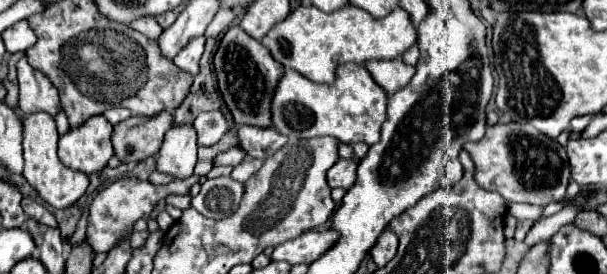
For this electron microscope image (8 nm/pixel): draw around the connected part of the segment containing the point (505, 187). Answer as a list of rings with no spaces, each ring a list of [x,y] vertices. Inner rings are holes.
[[[494,124],[486,128],[486,134],[478,142],[464,144],[470,158],[476,164],[474,178],[480,188],[498,192],[510,202],[526,202],[536,206],[546,206],[550,202],[558,202],[566,194],[566,186],[570,182],[570,164],[564,146],[560,146],[554,138],[546,138],[532,130],[532,136],[518,134],[514,124]]]

